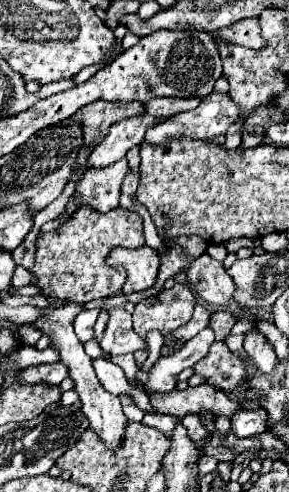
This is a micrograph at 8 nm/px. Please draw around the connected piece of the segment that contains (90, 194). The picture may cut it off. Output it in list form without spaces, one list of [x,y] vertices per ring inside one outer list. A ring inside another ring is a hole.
[[[125,159],[105,167],[105,169],[89,169],[75,189],[85,205],[95,207],[97,211],[111,211],[119,207],[119,191],[123,177],[127,173]]]

